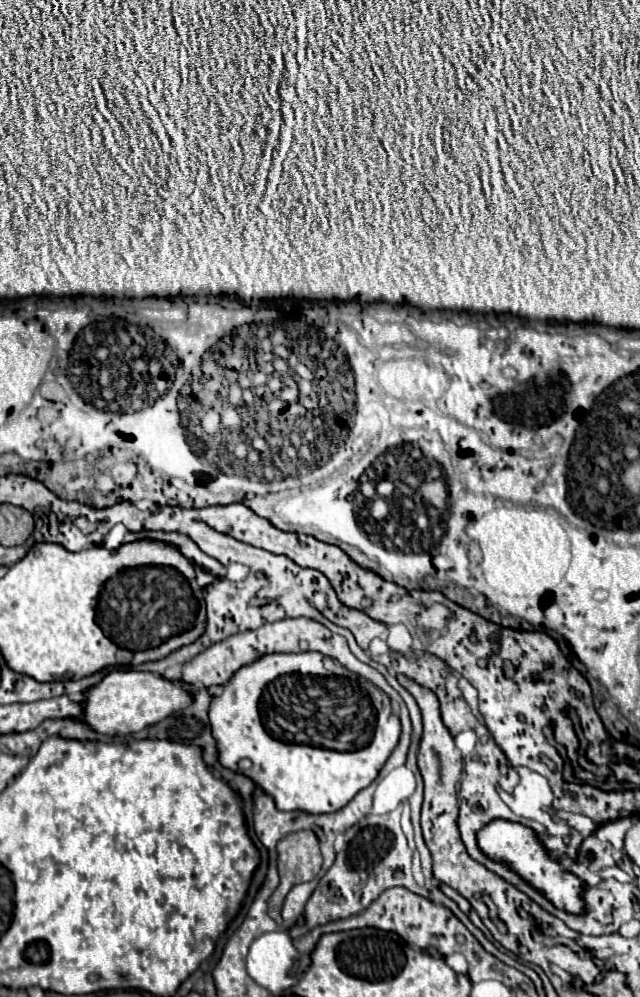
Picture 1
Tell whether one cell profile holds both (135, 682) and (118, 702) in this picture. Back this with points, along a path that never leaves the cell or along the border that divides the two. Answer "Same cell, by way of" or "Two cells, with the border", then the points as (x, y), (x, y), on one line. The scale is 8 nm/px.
Same cell, by way of (128, 692)

